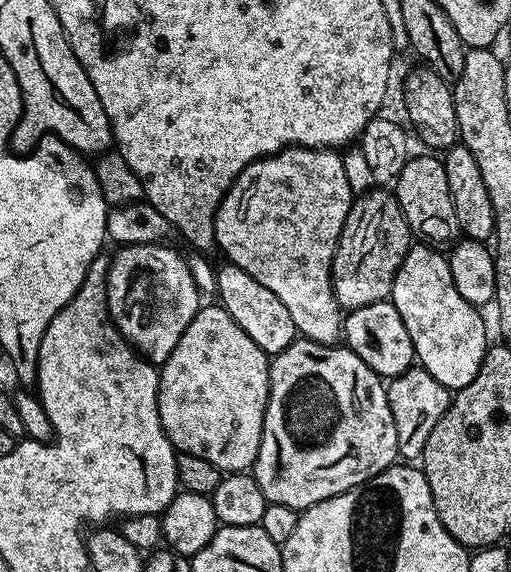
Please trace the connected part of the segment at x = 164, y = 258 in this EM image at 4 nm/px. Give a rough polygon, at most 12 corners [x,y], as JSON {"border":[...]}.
{"border":[[120,247],[108,316],[155,365],[202,306],[187,258]]}

